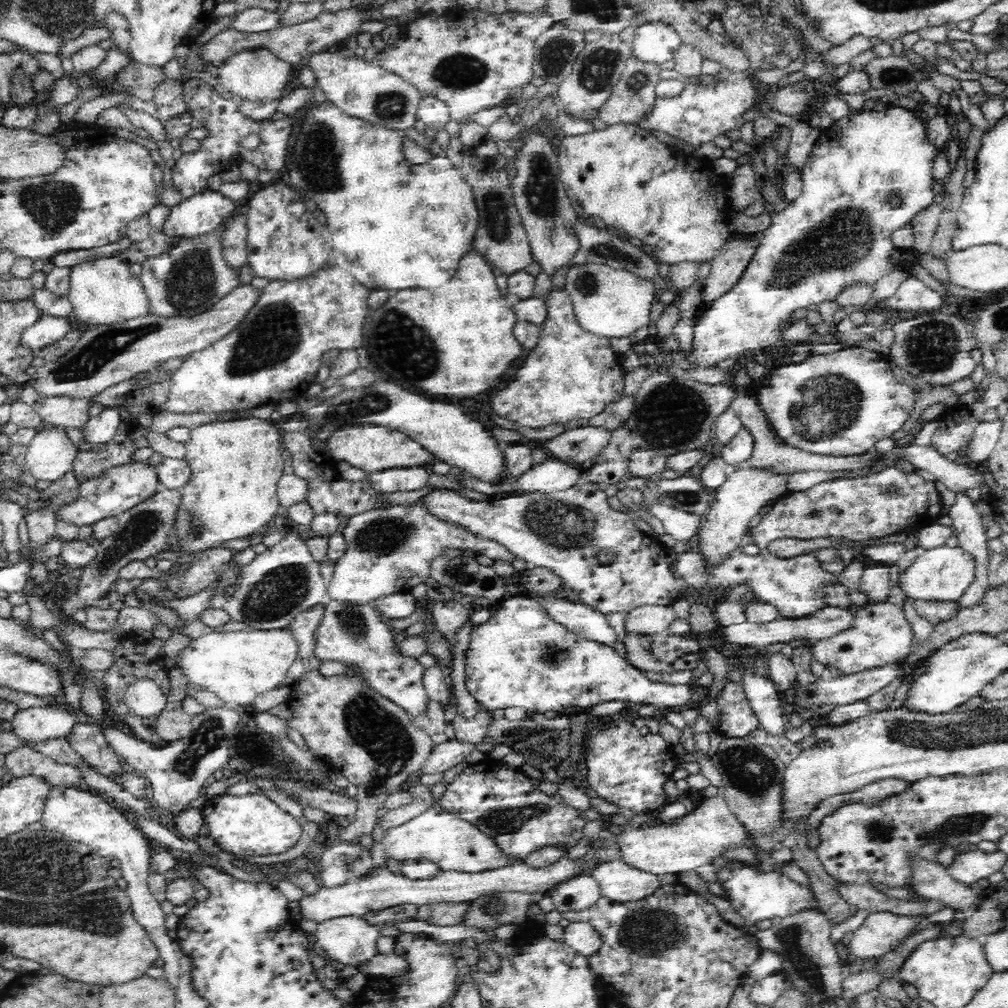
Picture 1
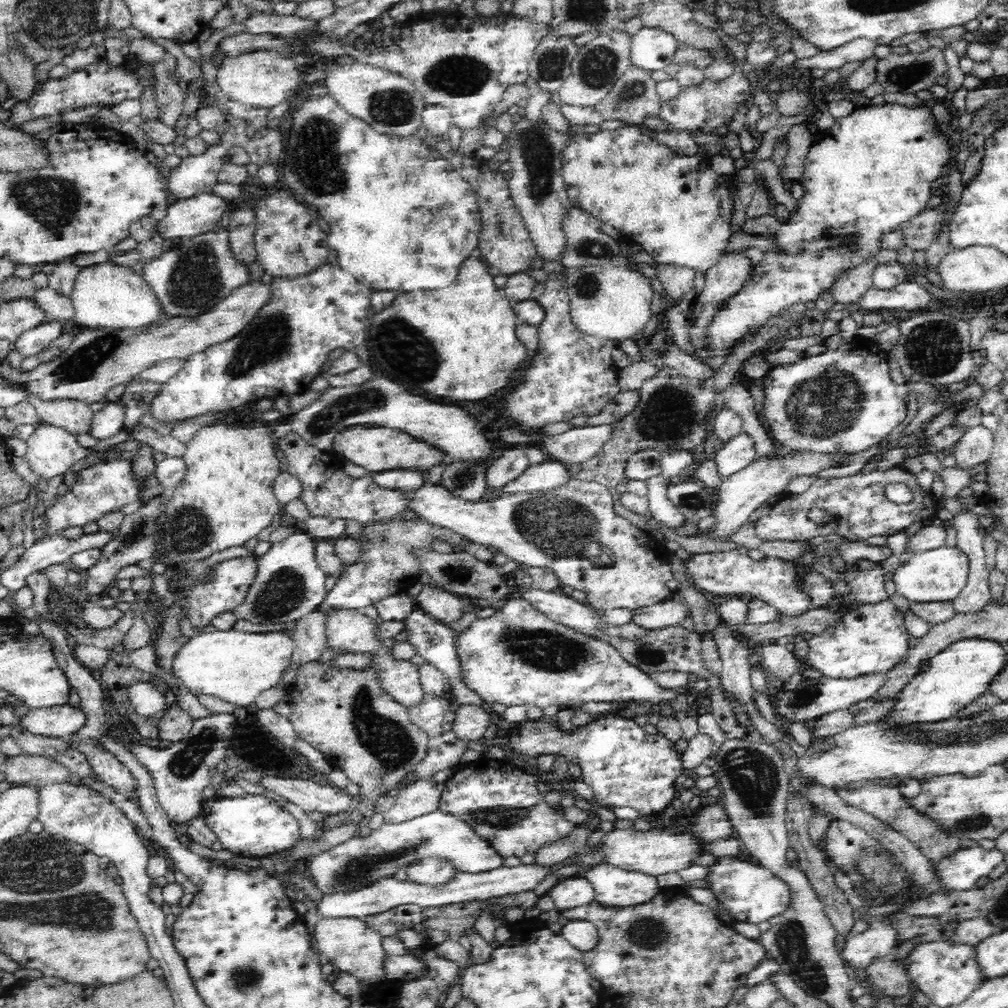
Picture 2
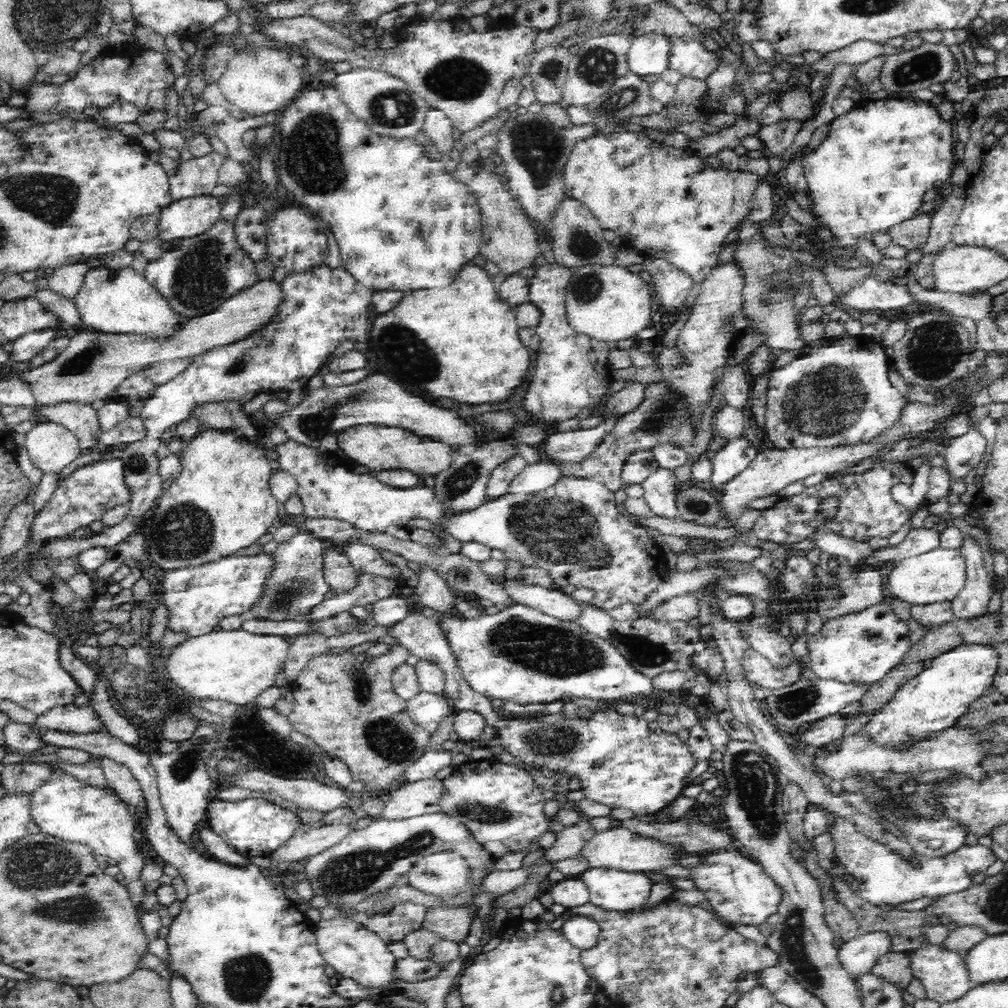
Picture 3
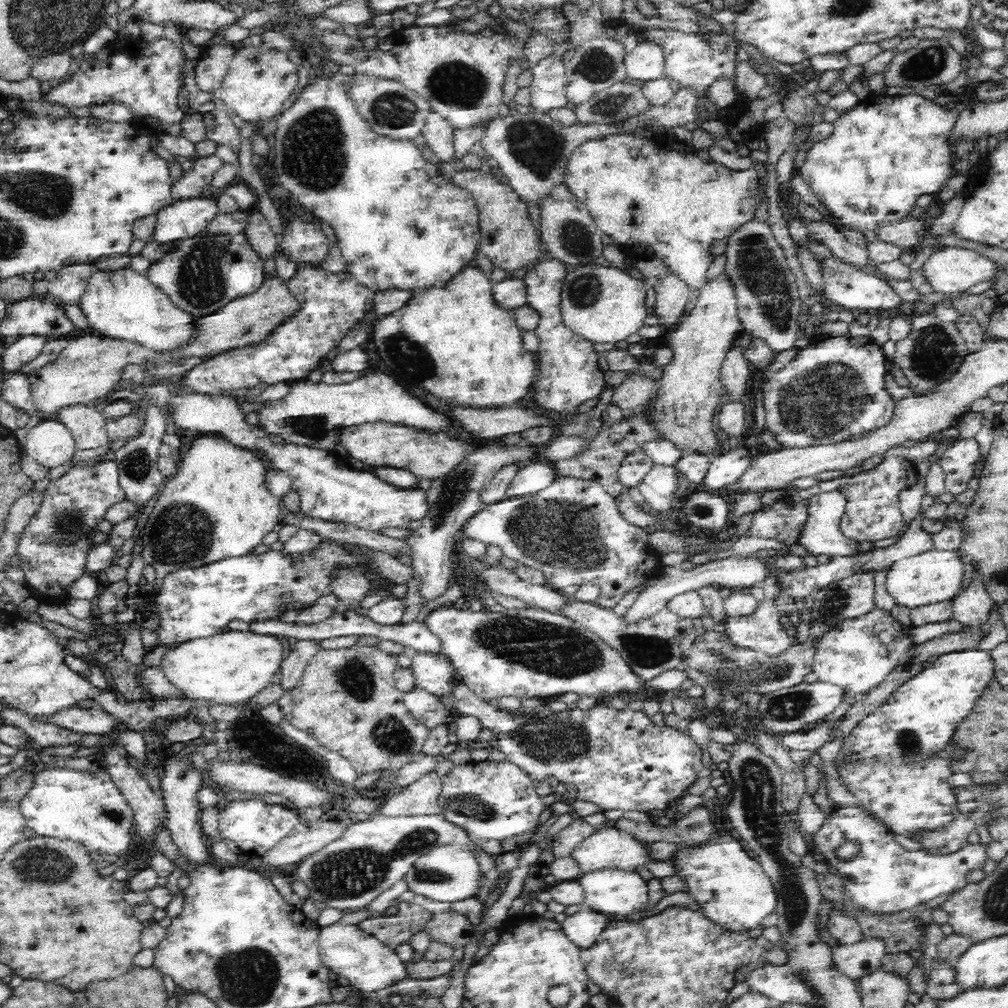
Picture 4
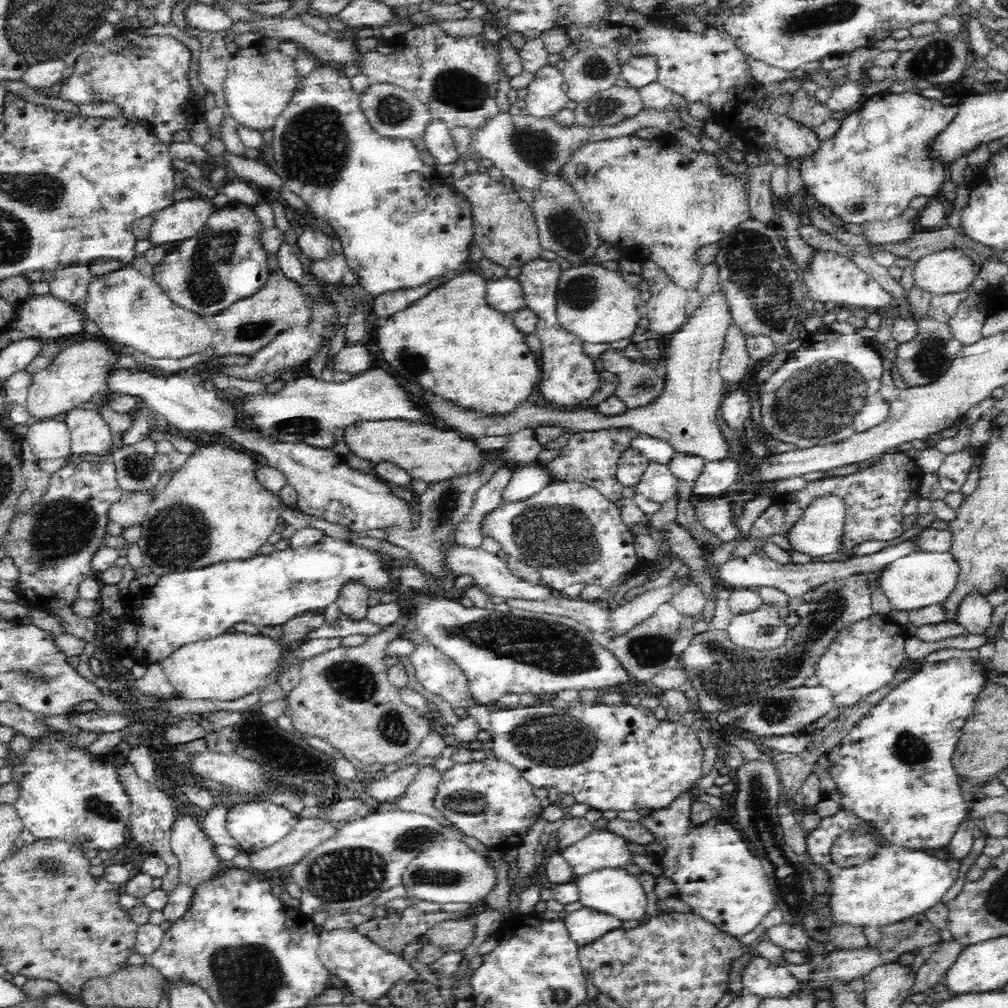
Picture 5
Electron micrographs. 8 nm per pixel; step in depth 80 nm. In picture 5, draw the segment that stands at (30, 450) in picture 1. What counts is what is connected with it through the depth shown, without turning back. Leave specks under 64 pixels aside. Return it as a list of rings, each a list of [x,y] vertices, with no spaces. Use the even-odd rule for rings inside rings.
[[[61,417],[36,422],[24,439],[38,460],[62,459],[71,453],[71,433]]]

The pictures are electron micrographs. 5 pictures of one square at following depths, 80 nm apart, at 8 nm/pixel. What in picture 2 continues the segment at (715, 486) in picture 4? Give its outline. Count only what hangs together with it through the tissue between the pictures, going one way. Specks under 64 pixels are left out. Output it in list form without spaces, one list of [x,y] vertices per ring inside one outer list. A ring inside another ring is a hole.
[[[743,433],[734,440],[724,443],[721,450],[716,452],[716,467],[720,480],[728,479],[730,476],[747,468],[757,458],[755,443]]]

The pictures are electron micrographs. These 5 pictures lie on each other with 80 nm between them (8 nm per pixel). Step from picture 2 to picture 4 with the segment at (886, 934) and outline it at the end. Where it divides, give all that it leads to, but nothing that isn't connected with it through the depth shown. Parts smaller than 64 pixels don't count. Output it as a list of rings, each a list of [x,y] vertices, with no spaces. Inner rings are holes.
[[[880,939],[868,940],[851,946],[837,945],[832,947],[831,959],[838,972],[846,978],[858,982],[870,971],[882,966],[886,945]]]

